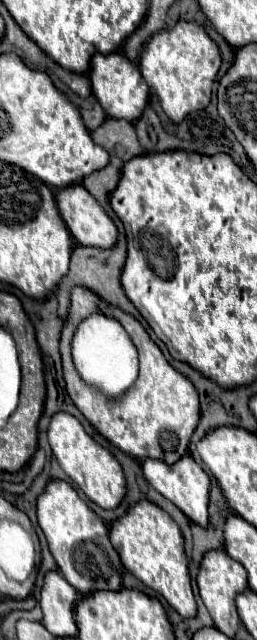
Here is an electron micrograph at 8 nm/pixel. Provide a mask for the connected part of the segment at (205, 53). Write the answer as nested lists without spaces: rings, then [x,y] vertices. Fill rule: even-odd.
[[[178,22],[170,30],[152,36],[140,56],[140,72],[146,84],[158,94],[166,116],[182,122],[194,110],[204,110],[210,104],[212,84],[220,70],[220,52],[216,42],[196,22]]]

